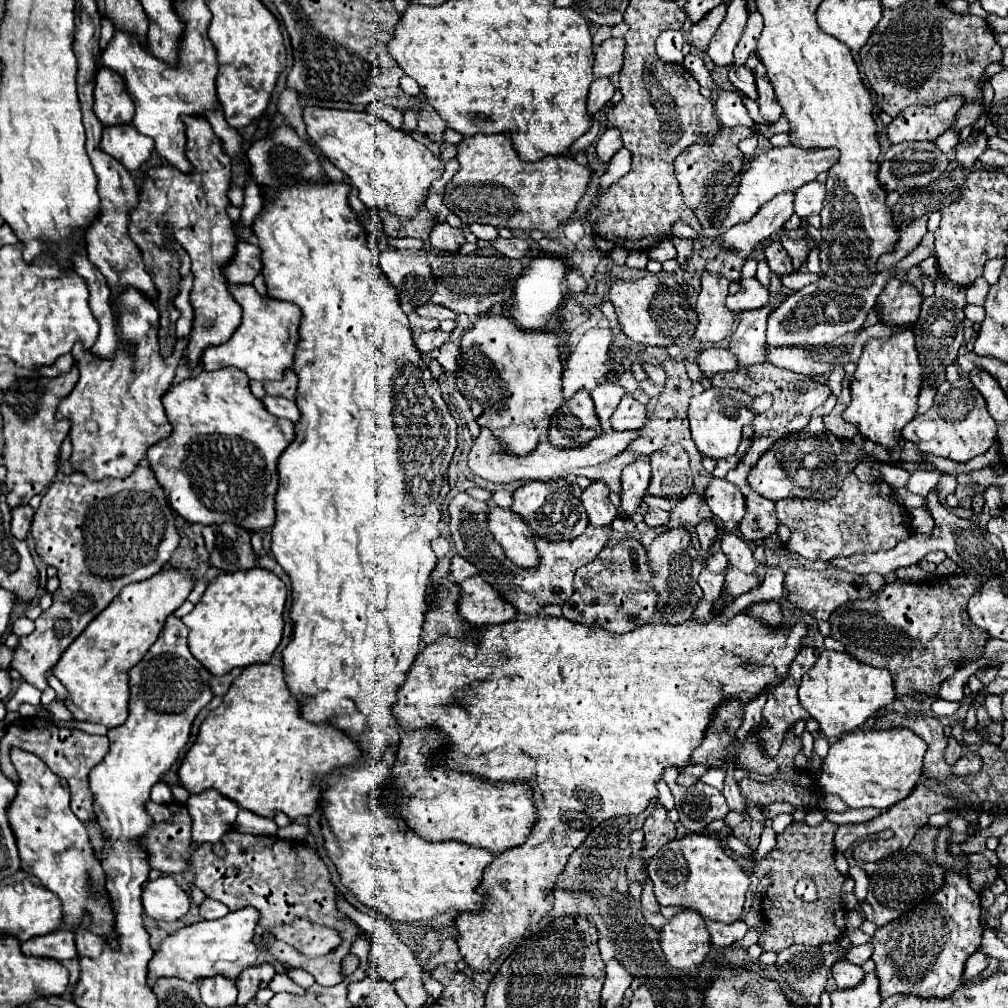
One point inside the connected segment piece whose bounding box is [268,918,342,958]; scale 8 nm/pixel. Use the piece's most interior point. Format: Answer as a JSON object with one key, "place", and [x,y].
{"place":[312,940]}

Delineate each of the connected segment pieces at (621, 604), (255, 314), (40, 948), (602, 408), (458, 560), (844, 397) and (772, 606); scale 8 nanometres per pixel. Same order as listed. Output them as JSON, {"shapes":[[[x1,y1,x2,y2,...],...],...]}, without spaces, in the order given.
{"shapes":[[[634,538,616,540,606,546,588,566,576,570,576,592,562,606,562,614,570,620,600,626,614,634,624,634,644,626,656,612,656,592,650,588,650,570,646,564,644,548]],[[230,284,230,292,242,306,242,324,234,332,234,336,220,344,204,350,202,362,204,370,220,370,226,366,240,368,248,374,250,380,280,380,284,372,292,368,296,342,300,342,298,326,300,326,300,310,288,302,274,300,270,296,260,296,254,286,234,286]],[[60,928,54,930,46,936,36,936,30,938,28,942,22,944,22,952,26,956,38,956,38,958,52,958,52,960,70,960,76,956,76,944,74,944,74,934]],[[614,382,598,386,592,392,592,400,596,404,596,414,598,414,604,430,610,428,610,416,616,410,616,406,620,404,620,398,624,398,624,396,626,396,626,390,620,384,614,384]],[[454,556,452,558,452,564,450,564,450,574,454,578,454,582,464,582,466,578,470,576,476,576,476,566,472,566,470,562,466,562,462,556]],[[844,382,844,390,842,390,842,394,838,396,838,404,834,406,834,410,828,414,828,416,824,416,822,420,824,420,824,426,836,436,836,438,842,438,842,440,852,440,858,432,856,432,856,426,852,426,852,424,848,424,848,422,844,422,842,420,842,412,846,410,846,406,848,406,848,398,850,398,850,388,848,388,848,382]],[[760,602,760,604,754,604,752,608,745,610,744,613,750,614,754,618,760,618,770,626,778,626,784,620,778,602]]]}

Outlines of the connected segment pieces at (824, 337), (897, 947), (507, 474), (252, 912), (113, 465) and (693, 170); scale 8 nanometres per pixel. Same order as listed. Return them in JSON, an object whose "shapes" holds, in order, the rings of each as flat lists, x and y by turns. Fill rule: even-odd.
{"shapes":[[[884,270,876,276,870,288,848,288,838,286,828,278,820,278,816,284,808,284,802,290,790,294,770,316,766,328,766,346,824,346,834,342,846,332,856,332,868,312,874,308,878,294,884,290,890,280,890,270]],[[968,854,968,866,964,870,948,870,944,886,938,894,916,906,912,912,900,916,896,922,890,922,876,930,872,938,876,964,876,976,880,980,880,996,888,998,892,994,912,994,920,998,950,998,952,992,962,984,964,962,980,948,982,928,980,928,980,894,970,888,968,870,988,870,992,864,984,854]],[[482,428,480,434,474,438,472,450,468,452,468,468,484,480,502,482,502,484,508,484,508,482,514,482,514,480,526,480,526,482,530,482,530,480,550,480,554,476,562,476,562,474,574,472,578,468,586,468,586,466,594,466,594,464,600,464,604,460,610,460,616,454,620,454,638,436,640,436,640,432,610,430,610,432,604,432,604,434,596,436,588,444,584,444,580,448,572,448,572,450,562,450,562,448,552,446,550,442,540,442,538,448,532,454,528,454,524,458,518,458,514,454,504,454,504,448,500,446,502,442,498,438,494,438,494,434,488,428]],[[244,906,238,912,230,912,224,918,218,920,202,920,192,926,180,928,176,934,168,936,156,956,152,958,148,966,148,976,152,980,162,976,176,976,182,980,202,980,206,976,228,976,230,980,236,980,238,972,242,972,248,966,258,964,272,964,276,974,288,974,288,966,284,966,280,960,276,960,266,950,260,950,258,942,254,942,254,930,258,926,258,910,252,906]],[[172,240,170,248,180,256,182,282,180,294,176,298,176,308,182,312,176,322,178,342,174,346,174,354,170,358,160,356,158,346,158,308,138,290,128,288,116,300,116,310,120,312,116,334,120,338,120,350,114,360,94,358,90,352,82,350,80,344,74,346,72,358,78,368,78,382,68,398,64,398,58,406,56,418,70,420,70,442,72,454,70,464,74,472,80,472,92,480,104,478,128,478,134,468,146,458,146,450,156,442,168,438,172,426,166,418,162,396,172,386,172,378,176,366,182,360,184,348,188,344,188,334,192,328,192,306,190,306,190,290,192,290,192,274,190,274,190,258,188,254],[134,342,134,358,128,354,128,346]],[[744,126,722,128,710,144,690,146,686,152,682,152,676,158,674,166,676,166,676,178,680,182,680,190,684,194,686,204,700,218,702,226,710,226,710,220,716,214,716,208,720,208,730,182,742,172,744,154,738,150,738,142,742,138,750,138,750,136,754,136,752,128,744,128]]]}

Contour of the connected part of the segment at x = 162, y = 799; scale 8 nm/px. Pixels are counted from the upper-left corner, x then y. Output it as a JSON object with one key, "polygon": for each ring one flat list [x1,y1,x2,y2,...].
{"polygon":[[158,782,158,784,152,788,150,798,152,798,152,802,158,802,158,804,168,804,168,802,172,802,172,794,170,794,170,788,166,786,166,782]]}

